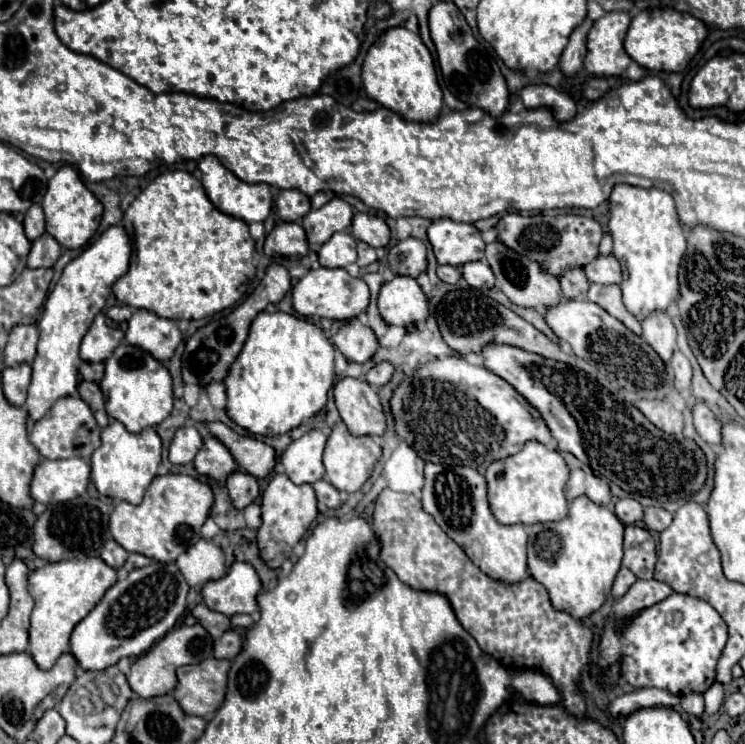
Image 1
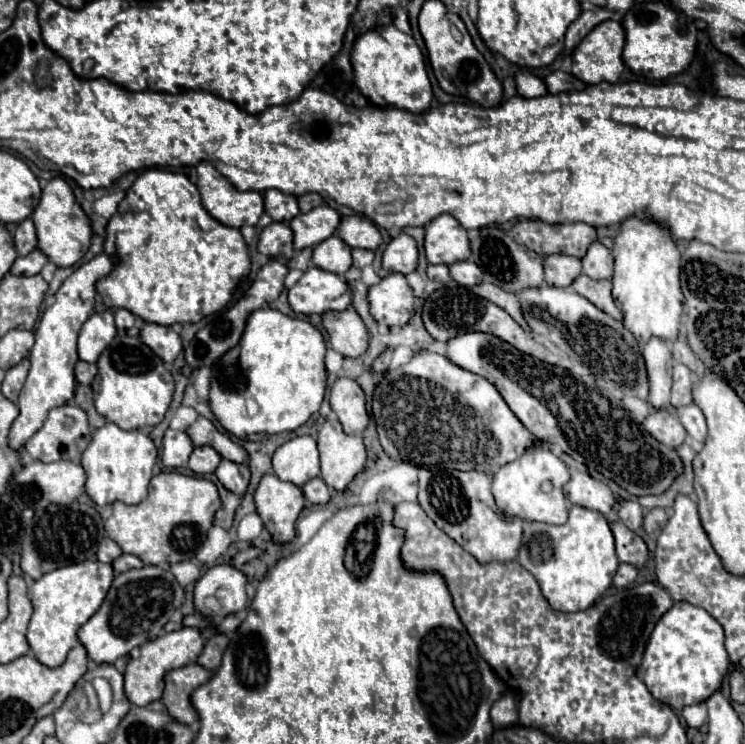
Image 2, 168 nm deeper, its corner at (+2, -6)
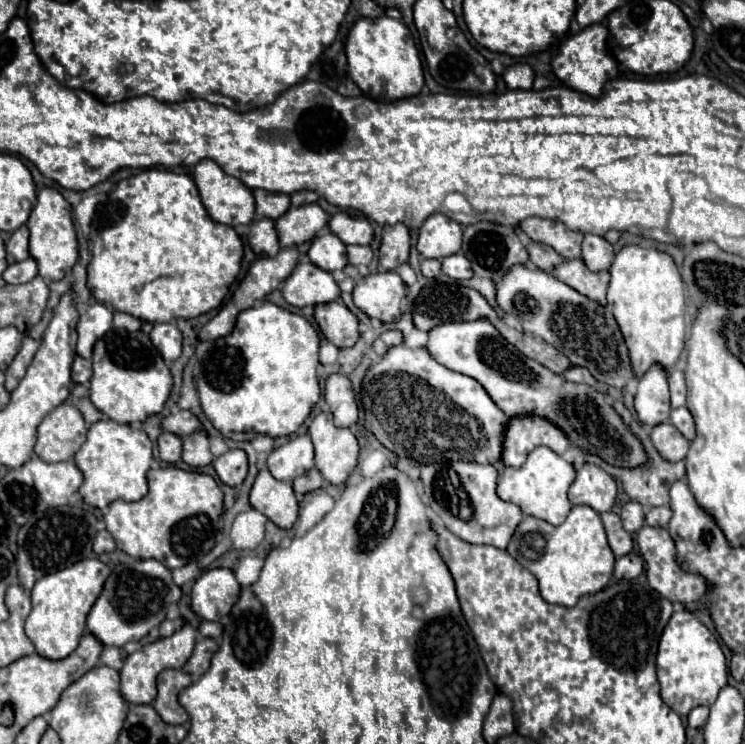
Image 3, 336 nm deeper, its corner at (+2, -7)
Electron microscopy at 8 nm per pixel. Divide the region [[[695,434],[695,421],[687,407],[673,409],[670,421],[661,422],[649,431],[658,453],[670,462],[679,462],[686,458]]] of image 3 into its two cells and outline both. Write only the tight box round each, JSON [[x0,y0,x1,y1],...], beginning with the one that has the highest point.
[[670,407,696,443],[649,421,690,462]]

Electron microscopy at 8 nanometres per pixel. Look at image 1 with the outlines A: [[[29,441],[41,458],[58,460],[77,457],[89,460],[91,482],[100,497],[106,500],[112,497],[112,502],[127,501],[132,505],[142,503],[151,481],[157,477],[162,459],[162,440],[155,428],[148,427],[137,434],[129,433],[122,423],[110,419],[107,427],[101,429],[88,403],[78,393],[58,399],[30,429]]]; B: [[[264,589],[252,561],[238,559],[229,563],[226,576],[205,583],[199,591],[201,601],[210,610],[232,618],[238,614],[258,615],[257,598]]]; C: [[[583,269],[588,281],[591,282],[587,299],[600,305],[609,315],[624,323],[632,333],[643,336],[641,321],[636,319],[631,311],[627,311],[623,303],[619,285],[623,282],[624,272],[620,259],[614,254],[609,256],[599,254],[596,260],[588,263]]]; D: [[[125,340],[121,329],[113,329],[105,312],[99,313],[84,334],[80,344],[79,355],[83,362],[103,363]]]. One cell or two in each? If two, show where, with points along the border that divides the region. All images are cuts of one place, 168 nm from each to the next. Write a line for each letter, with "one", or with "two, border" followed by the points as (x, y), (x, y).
A: two, border (101, 429), (100, 444), (91, 453), (90, 460)
B: one
C: two, border (591, 283), (616, 284), (618, 286)
D: one

